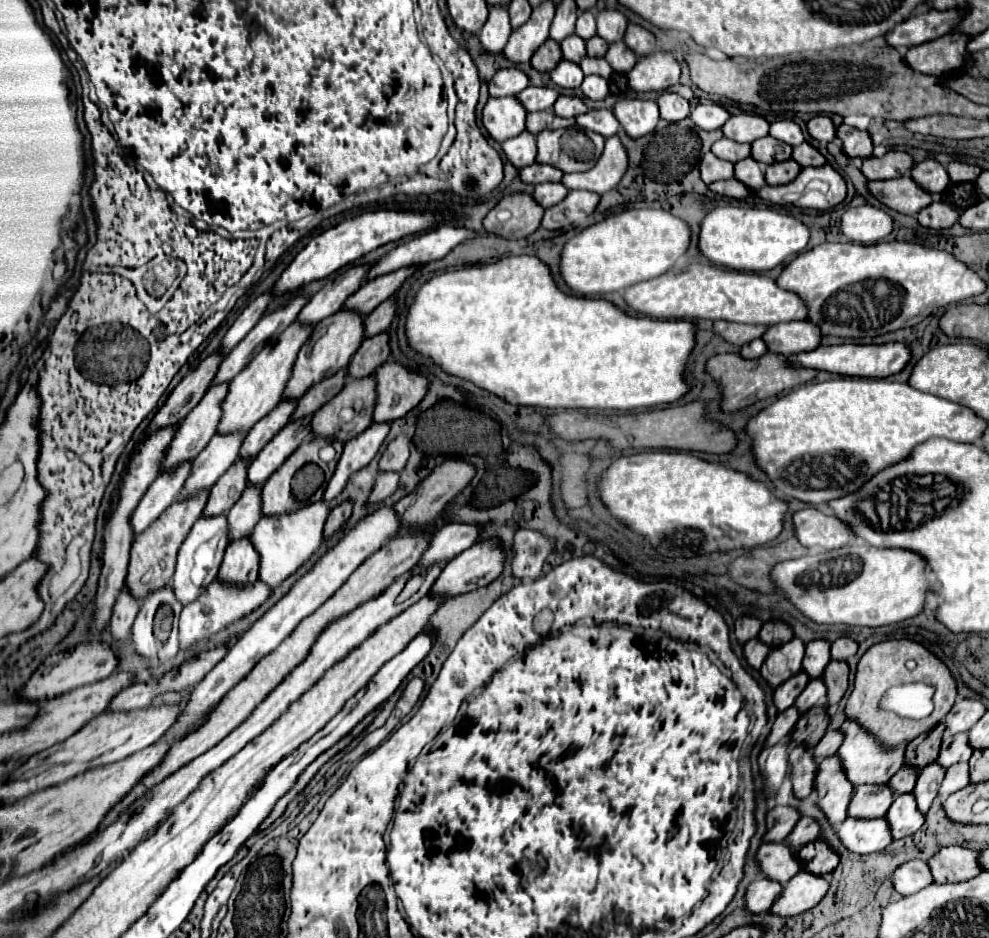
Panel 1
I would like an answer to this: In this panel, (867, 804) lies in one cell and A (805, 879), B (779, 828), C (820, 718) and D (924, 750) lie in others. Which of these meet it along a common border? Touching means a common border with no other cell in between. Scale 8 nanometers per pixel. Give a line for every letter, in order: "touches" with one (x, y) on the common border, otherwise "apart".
A: apart
B: apart
C: apart
D: apart

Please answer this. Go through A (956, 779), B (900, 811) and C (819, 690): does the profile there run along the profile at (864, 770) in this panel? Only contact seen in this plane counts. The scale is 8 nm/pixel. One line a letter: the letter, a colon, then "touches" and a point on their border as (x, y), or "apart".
A: apart
B: apart
C: apart

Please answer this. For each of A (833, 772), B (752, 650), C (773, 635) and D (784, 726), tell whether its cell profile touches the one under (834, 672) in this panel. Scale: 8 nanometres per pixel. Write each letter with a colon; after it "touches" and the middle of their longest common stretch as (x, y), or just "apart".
A: apart
B: apart
C: apart
D: apart

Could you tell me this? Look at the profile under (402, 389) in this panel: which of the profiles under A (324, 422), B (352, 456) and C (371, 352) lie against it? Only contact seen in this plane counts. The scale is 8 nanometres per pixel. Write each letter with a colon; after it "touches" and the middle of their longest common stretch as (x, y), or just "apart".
A: touches (376, 398)
B: touches (381, 421)
C: touches (379, 365)

